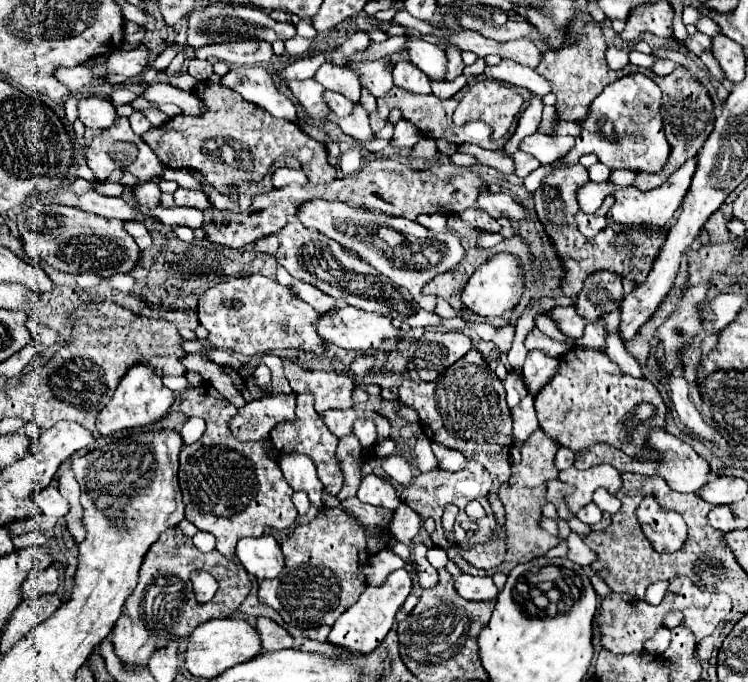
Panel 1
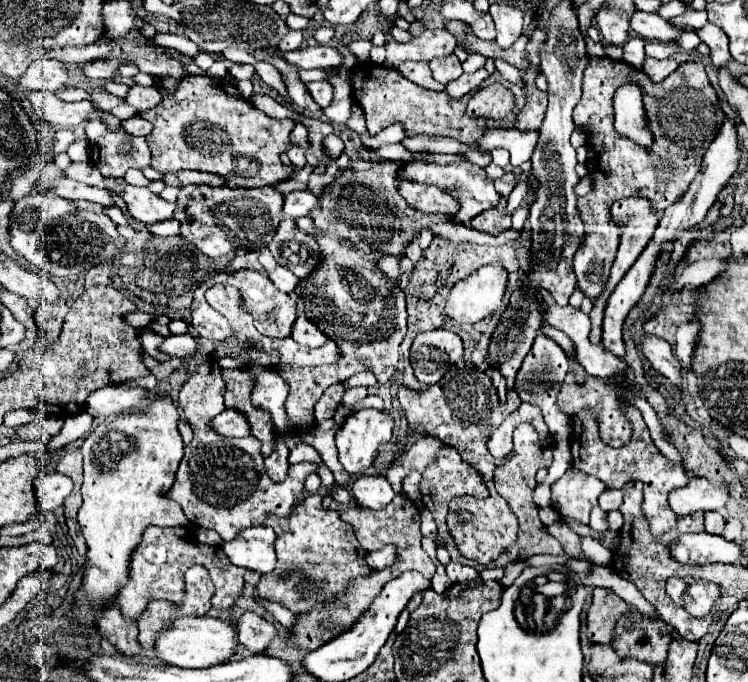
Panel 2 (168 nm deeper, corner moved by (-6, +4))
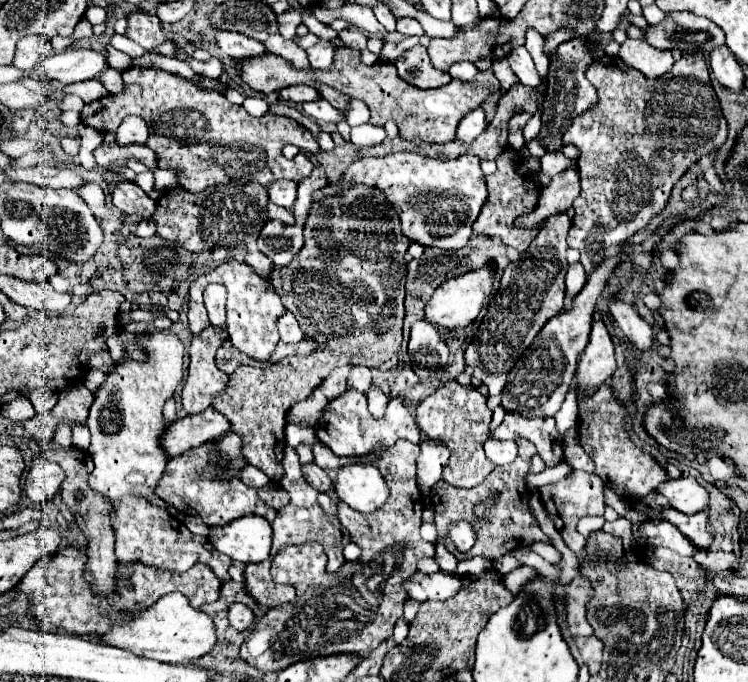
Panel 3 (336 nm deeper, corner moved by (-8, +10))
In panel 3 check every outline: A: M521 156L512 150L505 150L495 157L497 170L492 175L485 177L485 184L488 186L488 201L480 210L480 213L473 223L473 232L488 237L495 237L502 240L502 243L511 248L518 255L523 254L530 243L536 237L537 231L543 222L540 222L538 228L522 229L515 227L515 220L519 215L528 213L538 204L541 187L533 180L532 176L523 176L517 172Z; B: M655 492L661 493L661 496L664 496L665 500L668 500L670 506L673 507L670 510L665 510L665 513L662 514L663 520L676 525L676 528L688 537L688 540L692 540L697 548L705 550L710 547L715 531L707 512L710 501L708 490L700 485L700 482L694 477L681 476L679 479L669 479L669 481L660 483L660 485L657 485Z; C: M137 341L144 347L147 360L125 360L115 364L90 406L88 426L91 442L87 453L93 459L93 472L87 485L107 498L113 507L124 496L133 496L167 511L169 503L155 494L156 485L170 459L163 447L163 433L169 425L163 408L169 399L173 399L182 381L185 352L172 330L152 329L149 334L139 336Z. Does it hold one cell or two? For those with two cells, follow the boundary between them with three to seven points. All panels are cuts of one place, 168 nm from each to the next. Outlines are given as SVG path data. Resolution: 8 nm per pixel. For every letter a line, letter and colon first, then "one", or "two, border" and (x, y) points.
A: one
B: two, border (672, 508), (686, 514), (706, 510)
C: one

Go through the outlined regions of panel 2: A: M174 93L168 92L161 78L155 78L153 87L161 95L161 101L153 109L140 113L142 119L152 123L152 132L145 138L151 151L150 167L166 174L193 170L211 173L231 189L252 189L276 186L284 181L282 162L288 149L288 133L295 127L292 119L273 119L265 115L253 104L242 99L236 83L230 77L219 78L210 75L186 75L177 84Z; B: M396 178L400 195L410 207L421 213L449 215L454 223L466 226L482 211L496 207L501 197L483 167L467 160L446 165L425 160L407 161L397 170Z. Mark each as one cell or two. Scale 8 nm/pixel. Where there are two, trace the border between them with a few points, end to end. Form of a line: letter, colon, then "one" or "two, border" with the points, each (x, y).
A: one
B: two, border (399, 180), (406, 179), (433, 184), (444, 190), (458, 204), (457, 210), (451, 216)

